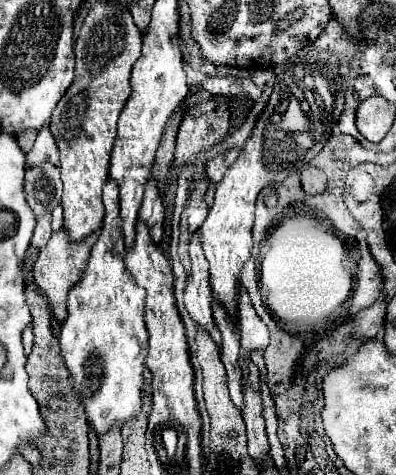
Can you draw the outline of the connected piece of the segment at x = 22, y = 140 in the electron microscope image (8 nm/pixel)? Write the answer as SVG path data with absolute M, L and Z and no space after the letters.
M29 128L29 130L21 132L21 134L17 134L17 142L19 142L19 146L21 146L25 152L29 152L31 146L33 146L33 142L35 142L35 136L37 136L37 132Z

